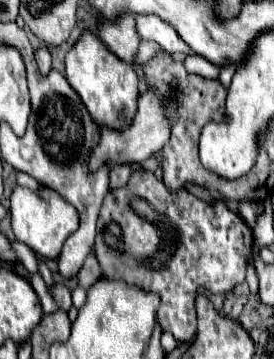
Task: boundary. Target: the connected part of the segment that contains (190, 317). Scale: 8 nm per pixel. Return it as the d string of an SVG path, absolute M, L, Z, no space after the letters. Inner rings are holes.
M140 169L134 171L130 177L130 183L122 189L114 189L108 193L102 211L100 211L100 221L98 221L98 235L96 235L96 245L94 253L100 261L102 273L108 279L124 279L132 285L144 287L146 291L154 291L160 295L162 303L158 309L158 323L162 331L168 331L176 337L176 341L192 341L197 331L195 301L197 289L206 287L212 293L228 293L232 291L238 283L244 281L246 275L246 259L250 255L250 239L254 241L250 229L246 223L242 223L240 215L230 211L224 203L214 203L208 205L188 191L166 191L164 183L160 183L152 171ZM134 199L146 201L150 205L150 211L144 213L144 219L136 215ZM116 225L120 229L120 235L116 237L116 243L108 243L106 235L112 233L110 227Z

